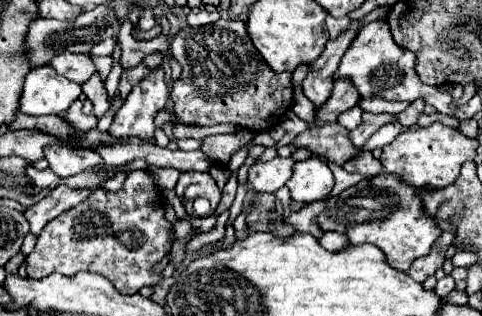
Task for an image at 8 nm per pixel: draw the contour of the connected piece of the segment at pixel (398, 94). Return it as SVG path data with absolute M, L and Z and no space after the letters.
M377 19L377 21L363 25L355 41L349 45L349 49L345 51L339 63L339 69L335 71L335 79L349 79L363 99L367 97L383 97L387 101L425 99L439 113L455 117L455 111L451 109L451 93L449 91L443 93L437 87L429 87L421 83L413 67L415 67L415 55L411 51L401 49L393 41L389 23L385 19Z

